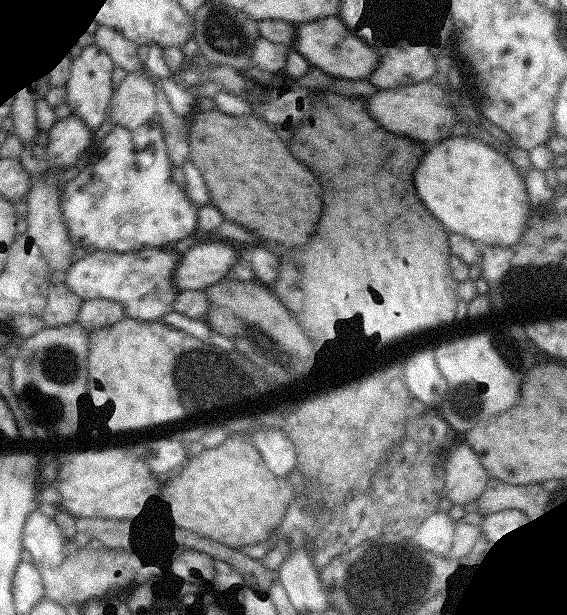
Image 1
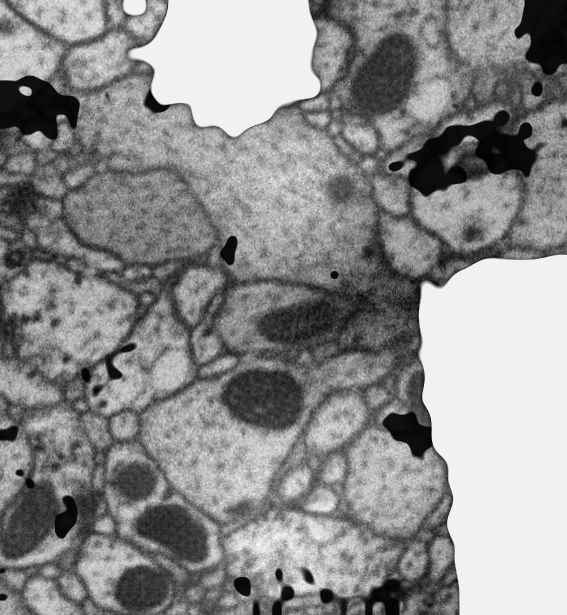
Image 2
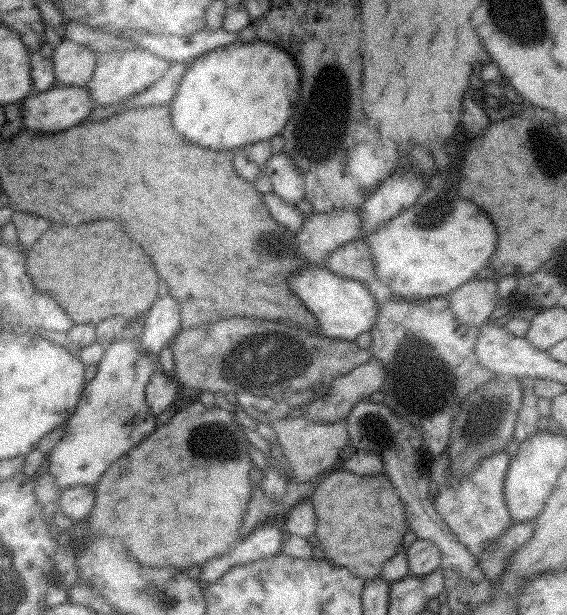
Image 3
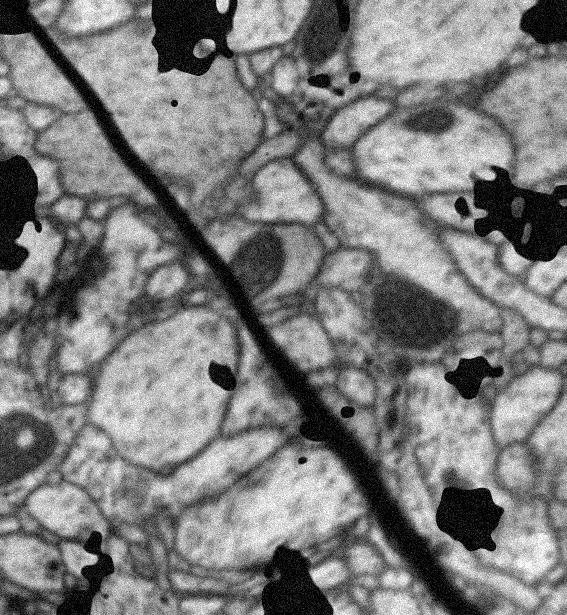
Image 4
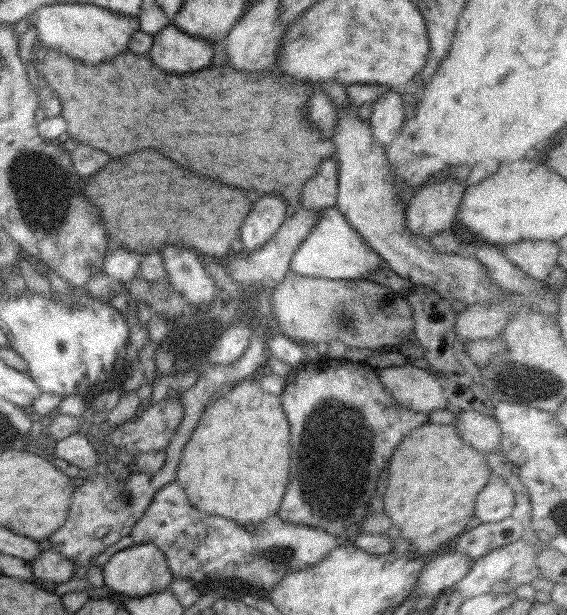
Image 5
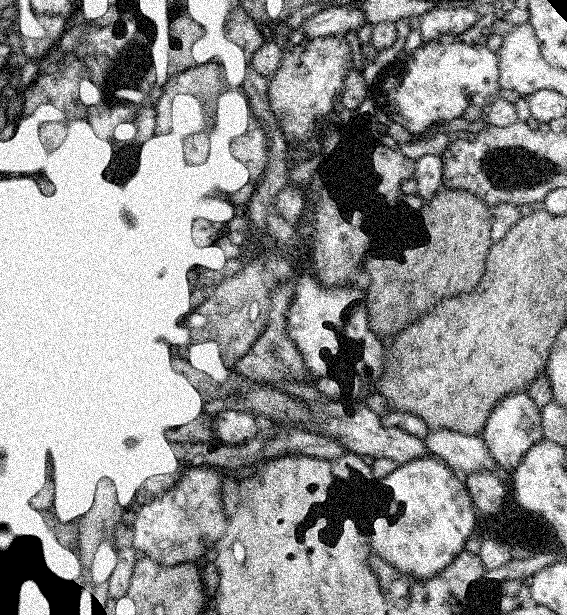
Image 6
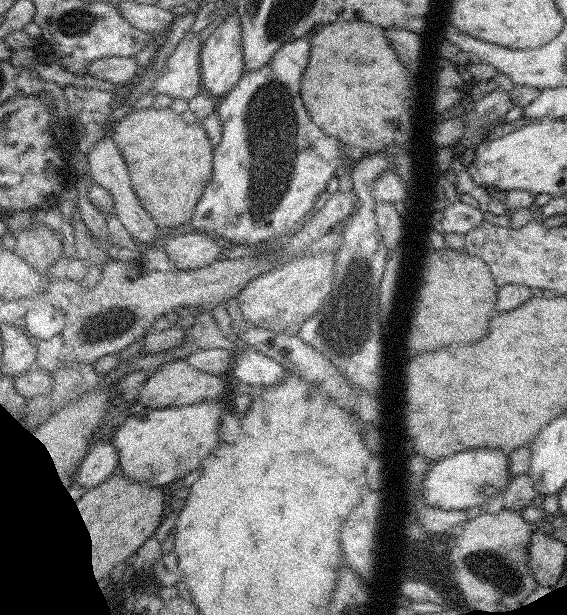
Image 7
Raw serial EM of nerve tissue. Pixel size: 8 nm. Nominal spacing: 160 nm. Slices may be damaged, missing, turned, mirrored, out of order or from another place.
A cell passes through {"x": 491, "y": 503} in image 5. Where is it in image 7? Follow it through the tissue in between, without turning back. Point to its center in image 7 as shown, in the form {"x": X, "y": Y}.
{"x": 108, "y": 172}

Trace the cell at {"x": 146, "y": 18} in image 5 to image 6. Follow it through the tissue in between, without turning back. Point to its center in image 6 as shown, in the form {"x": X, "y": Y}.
{"x": 556, "y": 424}

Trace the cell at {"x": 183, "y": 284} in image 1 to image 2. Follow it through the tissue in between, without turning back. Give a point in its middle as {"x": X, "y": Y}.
{"x": 192, "y": 291}

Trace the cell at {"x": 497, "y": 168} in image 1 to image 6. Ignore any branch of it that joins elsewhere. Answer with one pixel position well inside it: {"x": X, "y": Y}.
{"x": 417, "y": 518}

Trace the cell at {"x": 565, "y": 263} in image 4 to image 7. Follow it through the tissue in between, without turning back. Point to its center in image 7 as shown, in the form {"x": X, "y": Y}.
{"x": 18, "y": 354}

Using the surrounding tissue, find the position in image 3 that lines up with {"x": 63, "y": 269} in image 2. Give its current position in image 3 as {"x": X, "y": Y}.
{"x": 23, "y": 337}

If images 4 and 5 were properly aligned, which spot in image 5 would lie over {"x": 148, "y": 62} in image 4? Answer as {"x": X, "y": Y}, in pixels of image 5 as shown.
{"x": 212, "y": 110}

